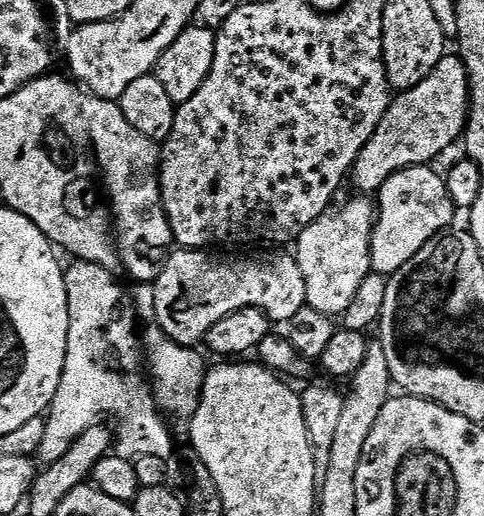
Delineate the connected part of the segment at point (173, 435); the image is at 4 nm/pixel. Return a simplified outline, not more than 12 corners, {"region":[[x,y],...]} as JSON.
{"region":[[65,269],[68,345],[38,458],[118,415],[113,453],[170,458],[209,365],[155,290]]}

